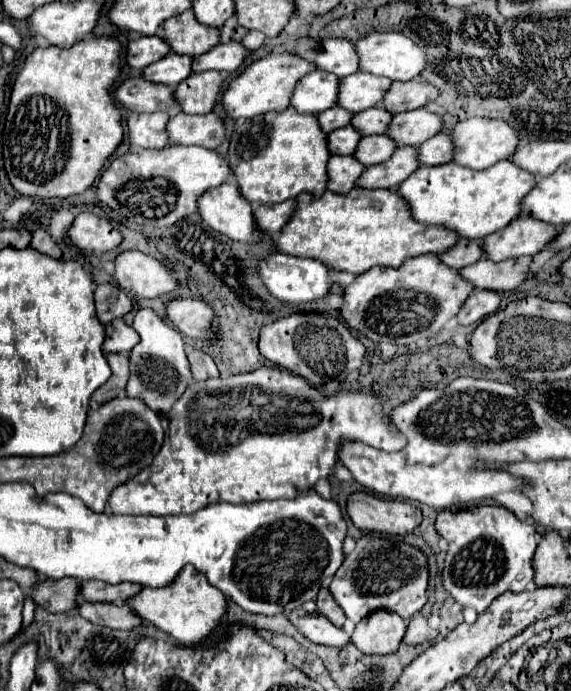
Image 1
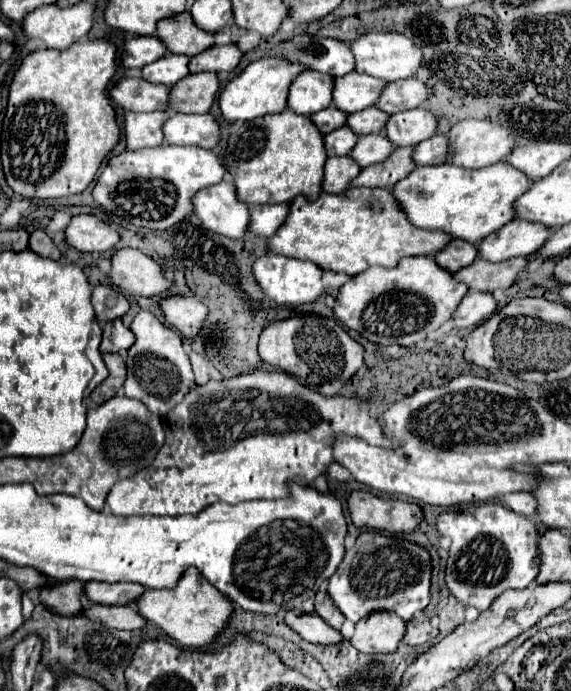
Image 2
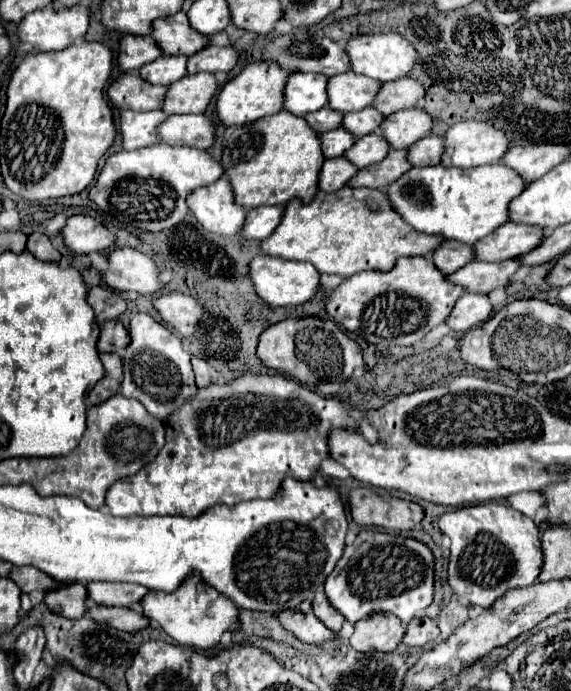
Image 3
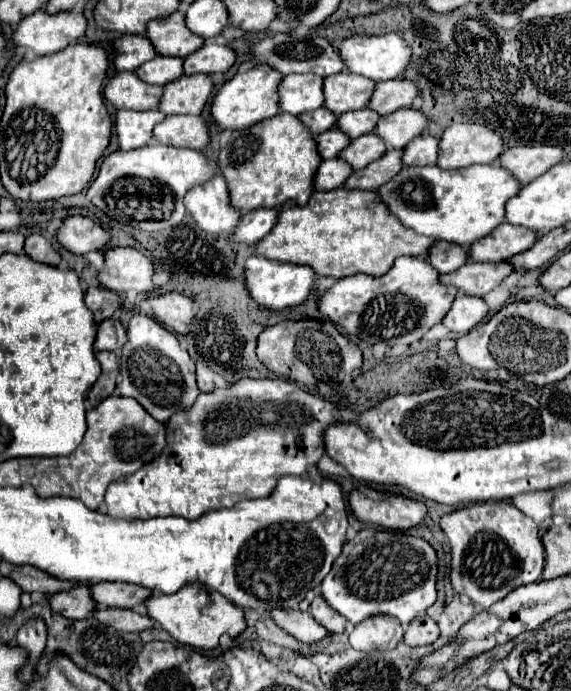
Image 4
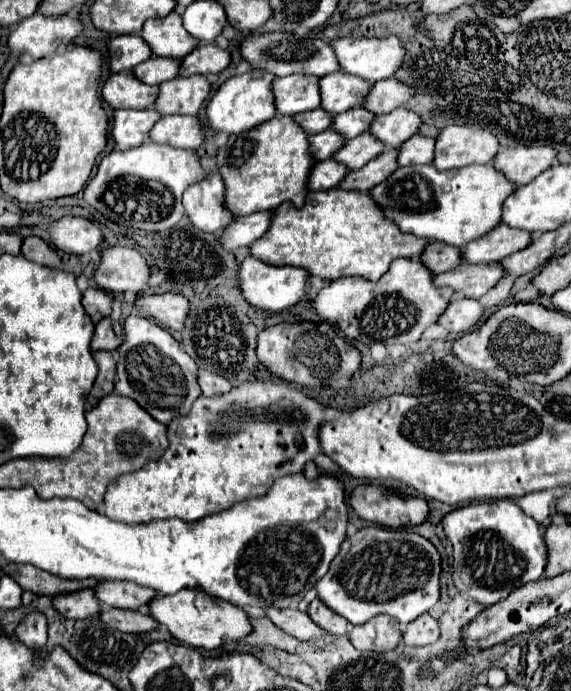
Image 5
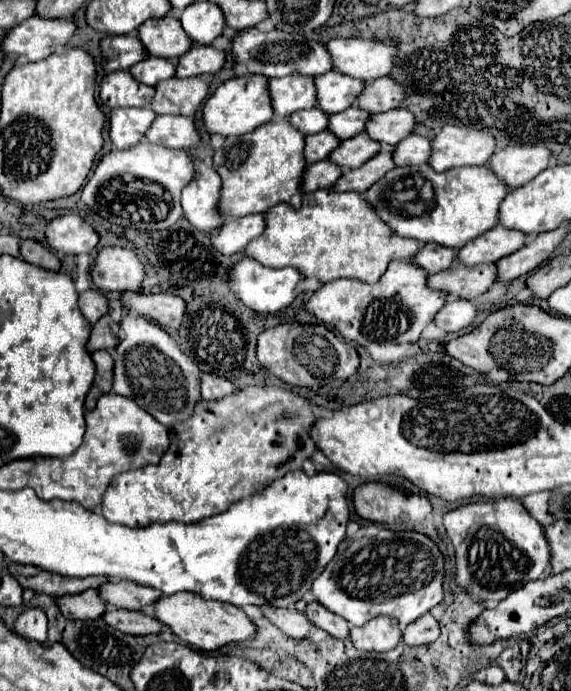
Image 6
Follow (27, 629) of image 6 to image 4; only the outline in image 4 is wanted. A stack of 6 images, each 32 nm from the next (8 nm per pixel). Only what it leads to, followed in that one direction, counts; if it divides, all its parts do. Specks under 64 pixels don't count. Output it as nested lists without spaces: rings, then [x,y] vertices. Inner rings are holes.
[[[32,618],[28,620],[20,630],[18,630],[18,646],[26,648],[28,650],[28,656],[30,656],[30,664],[34,666],[42,652],[44,652],[44,646],[46,646],[46,624],[42,618]]]

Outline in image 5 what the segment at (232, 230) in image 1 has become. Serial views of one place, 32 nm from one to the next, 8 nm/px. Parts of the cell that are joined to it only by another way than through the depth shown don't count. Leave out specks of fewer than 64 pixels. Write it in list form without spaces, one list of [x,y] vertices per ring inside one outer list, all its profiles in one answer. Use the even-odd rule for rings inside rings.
[[[208,172],[204,180],[188,186],[182,204],[186,216],[202,232],[216,234],[232,222],[232,214],[224,208],[224,182],[218,172]]]

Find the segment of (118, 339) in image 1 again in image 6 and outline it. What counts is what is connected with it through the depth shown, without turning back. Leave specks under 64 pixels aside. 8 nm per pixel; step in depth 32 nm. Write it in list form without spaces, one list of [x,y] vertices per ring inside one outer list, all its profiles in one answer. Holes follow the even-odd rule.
[[[102,316],[90,332],[88,338],[88,352],[96,352],[96,350],[114,350],[118,344],[118,324],[110,318],[110,316]]]

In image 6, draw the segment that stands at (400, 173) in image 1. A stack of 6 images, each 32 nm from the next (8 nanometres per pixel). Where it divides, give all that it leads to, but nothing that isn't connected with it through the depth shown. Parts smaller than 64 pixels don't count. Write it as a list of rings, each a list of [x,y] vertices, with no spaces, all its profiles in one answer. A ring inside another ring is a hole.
[[[382,146],[372,160],[362,164],[356,170],[346,170],[344,176],[332,186],[334,192],[364,192],[368,190],[374,182],[378,182],[388,170],[394,168],[392,162],[392,146]]]

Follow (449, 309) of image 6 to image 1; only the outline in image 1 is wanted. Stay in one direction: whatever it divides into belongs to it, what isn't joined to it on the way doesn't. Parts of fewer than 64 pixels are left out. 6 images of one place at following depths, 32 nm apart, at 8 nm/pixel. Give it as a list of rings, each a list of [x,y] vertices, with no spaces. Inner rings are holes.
[[[476,290],[472,292],[472,296],[468,296],[468,302],[462,304],[460,312],[458,312],[458,324],[460,326],[470,326],[470,324],[478,324],[480,320],[484,320],[486,316],[494,314],[500,306],[500,298],[496,296],[496,292],[490,290]]]

